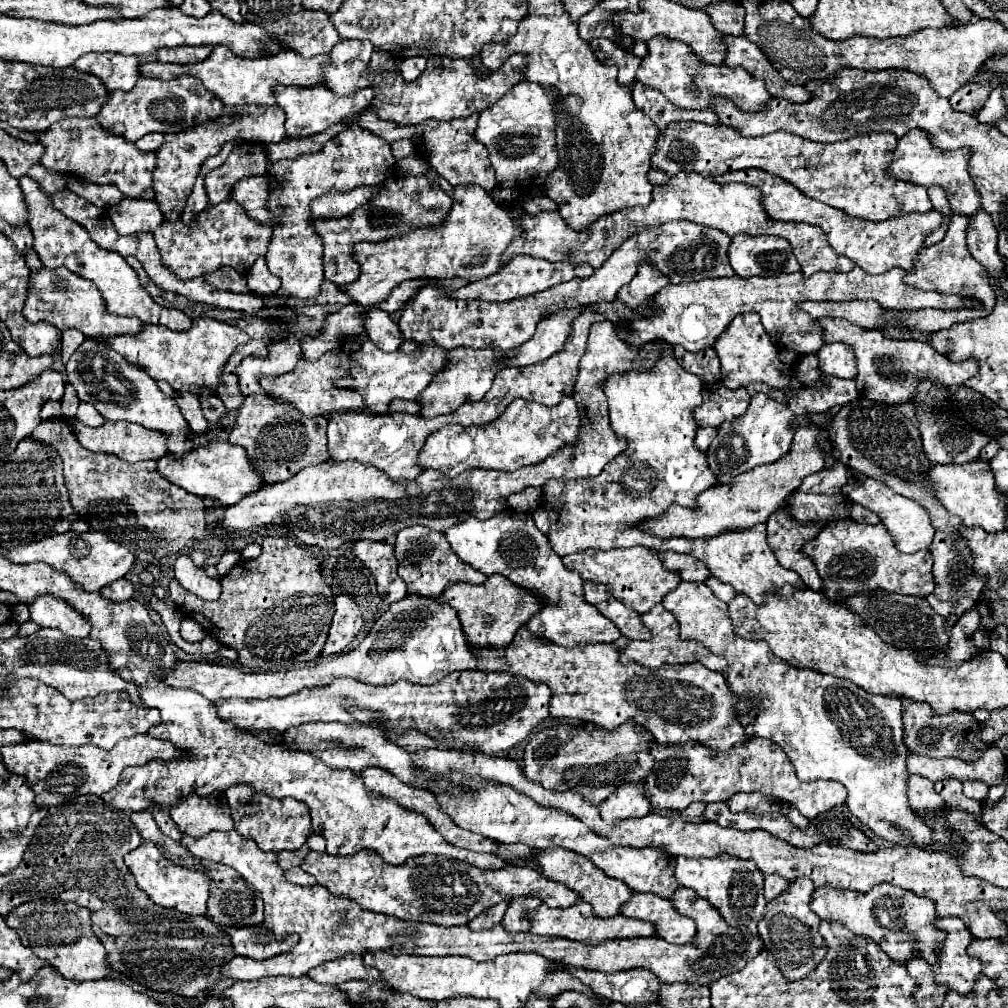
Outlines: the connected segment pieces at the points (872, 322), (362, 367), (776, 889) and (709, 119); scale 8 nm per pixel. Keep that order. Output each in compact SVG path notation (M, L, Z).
M845 300L845 302L803 302L801 308L813 318L845 318L851 324L875 330L881 328L885 314L883 306L875 300Z
M367 340L357 352L351 354L351 368L343 378L337 380L337 386L357 390L363 396L369 412L387 414L389 402L395 398L417 400L417 396L427 388L425 384L429 384L433 376L441 372L441 368L445 368L447 354L449 352L435 342L421 342L417 344L415 352L407 354L401 348L397 348L395 352L383 352L375 342Z
M769 874L765 876L765 898L773 900L775 896L783 894L789 888L789 880L785 880L783 876L777 874Z
M641 82L633 84L633 102L635 106L645 112L645 116L649 116L655 126L665 132L667 124L675 122L675 120L691 120L691 122L705 122L711 126L719 126L719 118L715 118L715 114L711 114L711 110L681 110L677 106L673 106L665 96L661 96L661 92L657 92L655 88L649 88Z

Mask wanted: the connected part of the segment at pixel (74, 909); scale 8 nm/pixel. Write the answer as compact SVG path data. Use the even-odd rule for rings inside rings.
M31 900L13 908L5 922L13 928L21 942L47 960L65 978L77 980L103 980L113 970L107 962L107 952L101 940L91 930L91 910L63 900Z

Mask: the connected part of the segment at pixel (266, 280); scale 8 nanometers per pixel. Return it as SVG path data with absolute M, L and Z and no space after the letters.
M257 258L255 264L251 266L249 274L247 274L247 286L249 286L249 290L251 290L253 294L263 296L263 294L273 294L273 292L277 292L279 284L281 284L281 278L273 276L273 274L269 272L265 258Z

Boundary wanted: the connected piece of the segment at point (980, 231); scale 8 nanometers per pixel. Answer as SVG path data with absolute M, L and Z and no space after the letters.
M985 210L973 214L973 228L969 228L969 252L975 260L979 260L989 278L1005 276L1005 262L997 252L997 230Z

